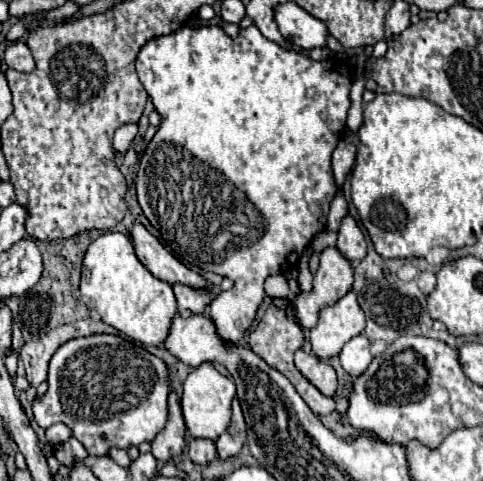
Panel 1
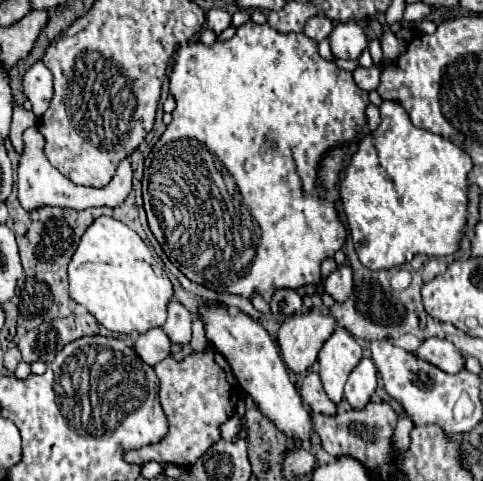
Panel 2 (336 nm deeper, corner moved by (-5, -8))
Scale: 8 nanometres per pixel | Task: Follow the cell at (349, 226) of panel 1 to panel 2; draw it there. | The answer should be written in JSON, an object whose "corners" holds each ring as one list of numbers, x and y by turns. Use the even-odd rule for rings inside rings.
{"corners":[[349,266,337,268,323,284,325,292,335,300,335,302,345,302,351,292,353,292,353,270]]}

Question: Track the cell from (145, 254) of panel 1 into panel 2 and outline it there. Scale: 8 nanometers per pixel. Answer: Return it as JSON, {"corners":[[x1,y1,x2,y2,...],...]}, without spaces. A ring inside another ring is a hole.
{"corners":[[203,306,199,316,205,324,207,340,227,358,239,386,255,400,255,404,259,406,263,416,267,416,275,424,275,428,281,430,287,438,311,440,311,436,315,434,311,410,303,404,303,400,301,400,295,384,291,382,291,376,277,352,277,346,271,340,271,336,267,334,267,330,259,322,251,320,247,314,229,316,221,308]]}

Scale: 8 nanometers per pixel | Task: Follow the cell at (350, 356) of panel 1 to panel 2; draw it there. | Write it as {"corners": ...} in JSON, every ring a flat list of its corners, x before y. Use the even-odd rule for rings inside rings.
{"corners":[[363,358,345,384,345,400,351,408,365,408,377,388,377,370,371,358]]}

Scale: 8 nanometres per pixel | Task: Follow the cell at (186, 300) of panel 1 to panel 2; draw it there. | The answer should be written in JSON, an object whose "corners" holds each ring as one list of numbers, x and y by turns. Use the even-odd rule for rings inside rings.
{"corners":[[171,300,167,306,167,320,161,326,173,344,187,344,191,340,191,312,177,300]]}

